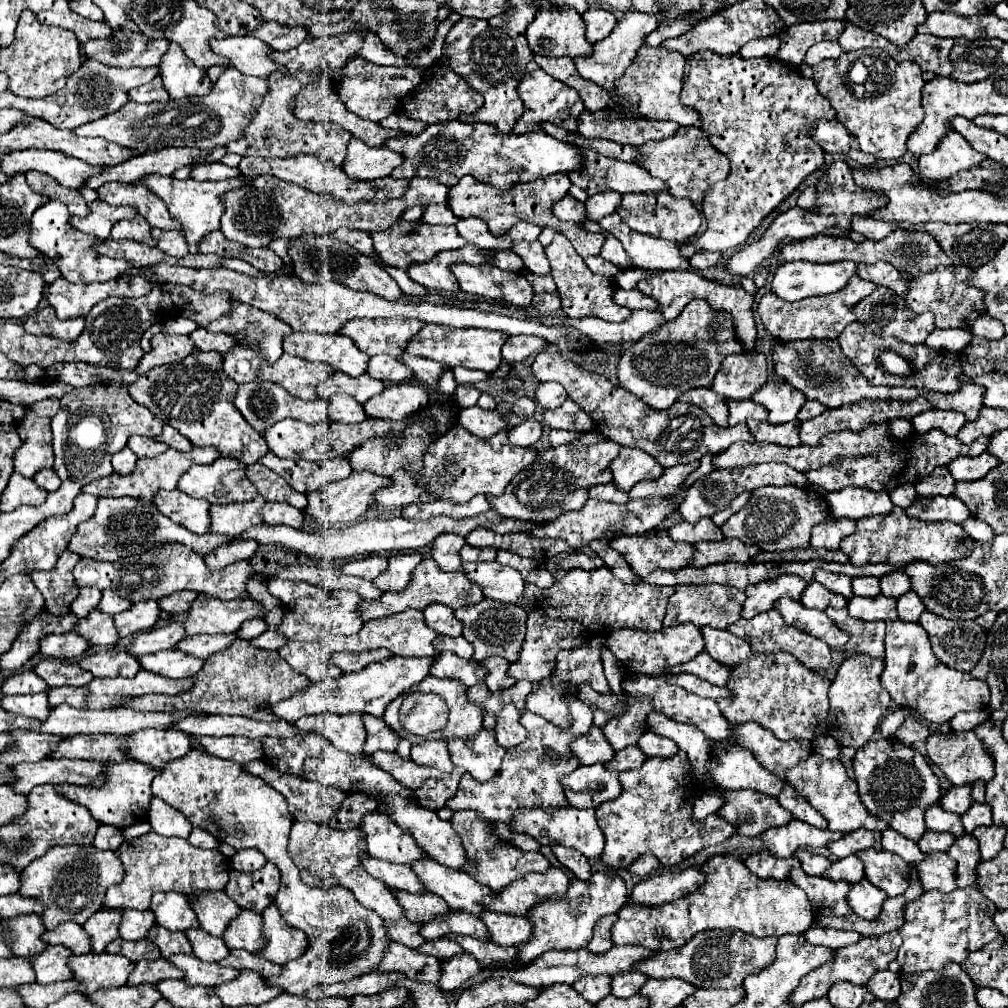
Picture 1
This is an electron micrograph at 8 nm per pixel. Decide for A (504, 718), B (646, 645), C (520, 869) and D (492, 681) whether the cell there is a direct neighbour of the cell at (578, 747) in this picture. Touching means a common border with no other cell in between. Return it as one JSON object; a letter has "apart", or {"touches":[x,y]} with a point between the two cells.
{"A":"apart","B":"apart","C":"apart","D":"apart"}

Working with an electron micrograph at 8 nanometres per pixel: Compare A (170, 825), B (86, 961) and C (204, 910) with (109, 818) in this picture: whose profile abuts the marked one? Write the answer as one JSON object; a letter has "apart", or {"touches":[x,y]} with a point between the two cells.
{"A":{"touches":[149,808]},"B":"apart","C":"apart"}

